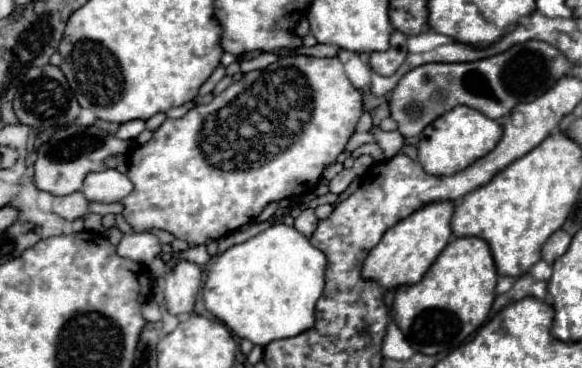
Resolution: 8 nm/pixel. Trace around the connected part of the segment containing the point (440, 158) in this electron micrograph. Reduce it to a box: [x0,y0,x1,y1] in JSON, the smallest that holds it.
[418,106,502,176]

